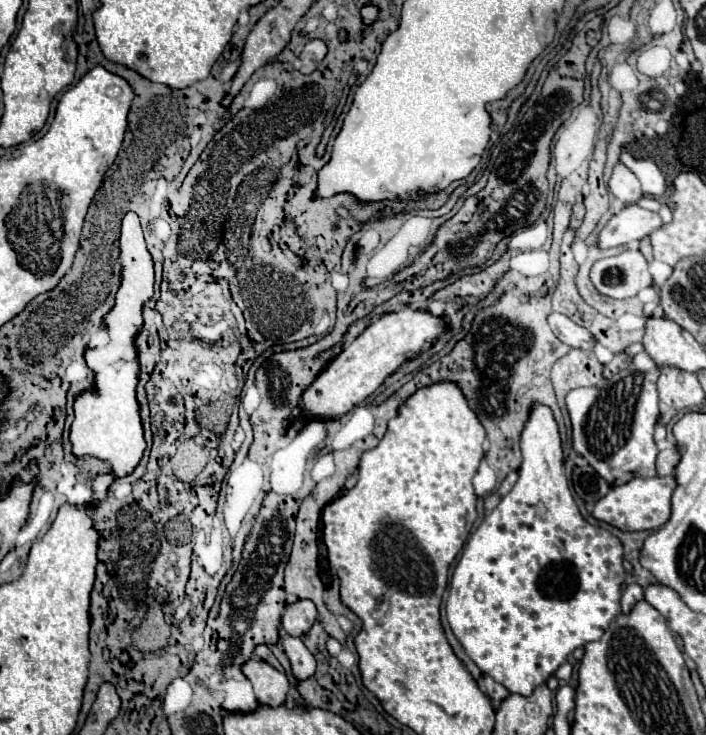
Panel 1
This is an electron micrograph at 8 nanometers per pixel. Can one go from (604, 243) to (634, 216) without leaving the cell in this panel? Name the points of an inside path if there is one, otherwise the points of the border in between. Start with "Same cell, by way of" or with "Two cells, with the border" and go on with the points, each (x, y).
Same cell, by way of (609, 240)

